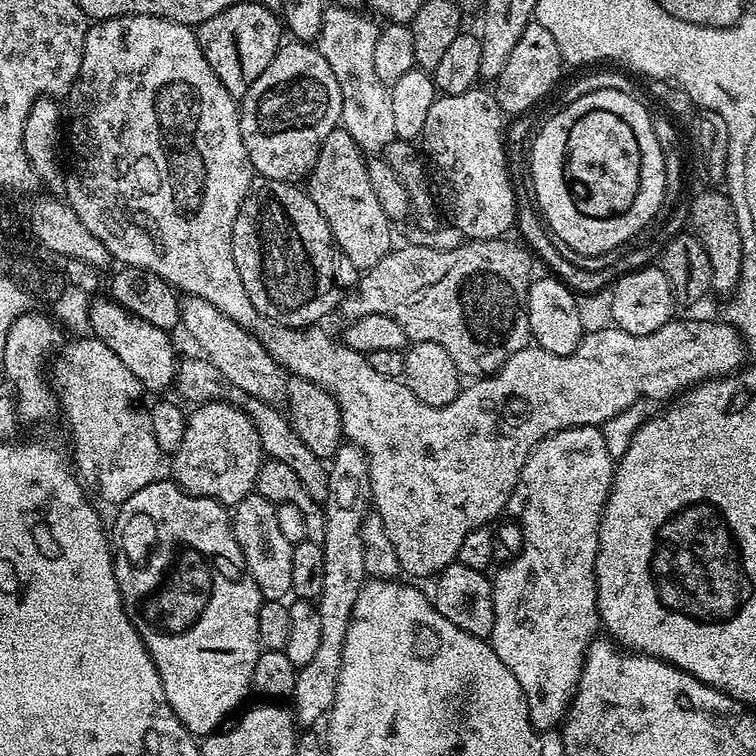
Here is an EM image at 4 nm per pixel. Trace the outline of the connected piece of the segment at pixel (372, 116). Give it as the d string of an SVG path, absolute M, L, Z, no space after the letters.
M325 7L322 14L322 30L320 36L314 42L315 47L320 49L322 58L330 62L330 70L334 78L338 78L338 86L342 94L342 110L340 111L340 124L358 142L358 146L368 154L376 154L383 150L386 145L396 139L394 130L394 113L390 106L390 91L374 74L374 46L376 45L377 25L372 25L366 17L360 16L359 11L350 8Z

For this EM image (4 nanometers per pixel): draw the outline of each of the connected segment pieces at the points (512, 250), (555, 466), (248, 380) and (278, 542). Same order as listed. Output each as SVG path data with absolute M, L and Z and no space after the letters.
M497 238L495 240L468 240L454 250L430 250L414 243L409 243L408 248L393 247L392 251L386 254L386 258L382 258L382 262L378 262L378 266L367 269L361 275L359 284L343 297L338 312L344 315L345 321L357 320L366 314L386 314L386 318L394 318L394 322L398 322L398 326L402 326L402 330L406 330L409 341L438 342L438 346L442 346L442 350L446 350L446 354L450 354L450 358L454 358L454 366L461 377L483 378L490 376L493 372L499 372L501 366L510 357L518 354L518 350L527 348L530 344L530 333L526 327L526 297L528 285L534 279L534 273L532 273L534 260L527 247L521 246L519 243L516 244L511 244L508 238Z
M599 427L567 428L552 436L547 436L529 454L528 461L522 466L522 474L514 486L512 496L508 499L507 515L512 515L520 523L520 528L524 531L524 545L521 546L520 553L505 568L497 567L496 576L491 577L492 597L494 598L494 630L490 643L500 661L508 668L508 672L514 674L514 678L518 678L518 686L522 686L522 694L528 703L530 722L541 734L547 734L556 723L557 727L567 717L568 709L572 707L572 698L576 694L576 687L580 684L584 657L588 655L589 648L593 647L594 637L597 635L597 633L595 634L596 628L598 632L601 627L600 611L596 608L596 555L600 549L600 519L604 513L604 503L608 501L608 495L612 489L613 471L614 461L606 450L604 434Z
M185 295L180 302L180 323L183 331L188 331L196 339L196 344L204 359L209 360L238 390L246 390L267 404L276 404L286 396L286 372L277 364L276 359L262 346L262 342L251 331L238 322L226 318L218 306L206 298Z
M253 492L246 498L239 500L231 509L230 519L232 533L242 550L242 558L248 567L248 573L260 587L260 594L264 600L284 600L291 593L290 586L290 558L292 546L286 542L282 530L278 527L276 505L268 501L259 492Z

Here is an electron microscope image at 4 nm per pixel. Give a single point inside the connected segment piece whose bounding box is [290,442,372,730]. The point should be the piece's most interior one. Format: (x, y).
(348, 502)

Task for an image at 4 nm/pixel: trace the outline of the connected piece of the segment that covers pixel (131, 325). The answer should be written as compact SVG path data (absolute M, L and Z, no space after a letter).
M105 298L105 300L93 299L91 301L91 308L89 310L89 326L90 332L93 337L100 339L114 350L115 354L122 360L122 363L130 369L130 372L134 374L135 378L140 380L140 384L144 390L149 393L160 392L156 394L164 394L164 392L173 387L176 379L176 369L178 367L178 355L172 349L172 344L168 341L169 333L165 329L158 326L150 326L150 322L146 322L142 318L135 316L133 312L127 312L124 307L111 298Z

